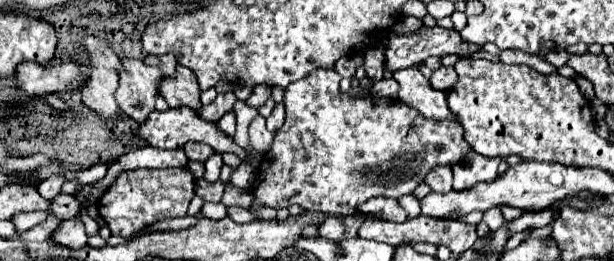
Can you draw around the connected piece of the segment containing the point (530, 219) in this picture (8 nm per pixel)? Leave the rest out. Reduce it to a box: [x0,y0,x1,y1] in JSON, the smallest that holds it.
[511,208,553,234]

